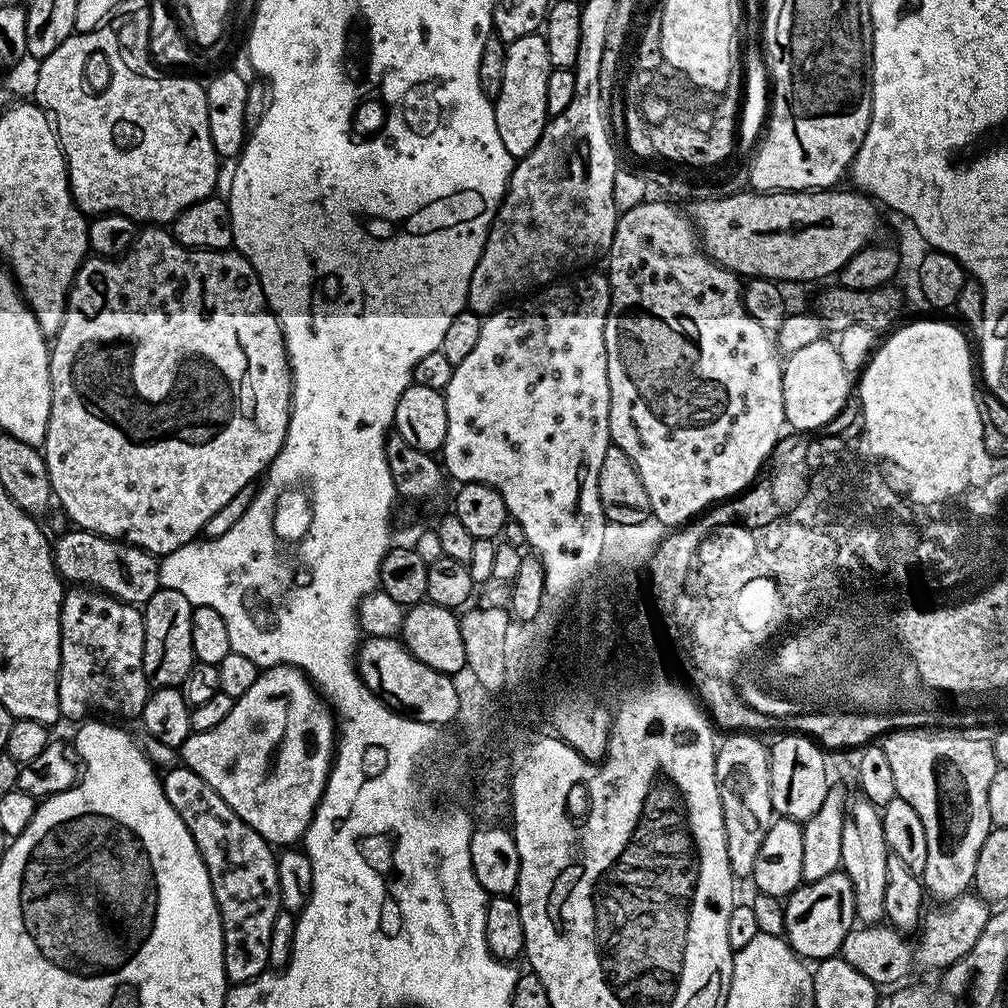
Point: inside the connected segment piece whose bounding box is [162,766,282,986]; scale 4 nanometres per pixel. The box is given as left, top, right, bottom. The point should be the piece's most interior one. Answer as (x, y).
(242, 865)

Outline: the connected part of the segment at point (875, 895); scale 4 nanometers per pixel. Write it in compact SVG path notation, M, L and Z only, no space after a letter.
M860 798L857 801L846 812L840 867L850 878L856 895L856 920L864 926L876 926L885 919L886 866L890 853L882 834L881 809L874 807L869 800Z

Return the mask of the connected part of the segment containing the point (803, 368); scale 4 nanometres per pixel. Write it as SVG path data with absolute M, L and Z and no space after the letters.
M828 338L810 342L810 346L802 346L802 350L787 353L782 367L782 398L787 427L800 434L812 434L815 428L823 429L842 410L850 395L850 373L846 366L842 366L835 343Z

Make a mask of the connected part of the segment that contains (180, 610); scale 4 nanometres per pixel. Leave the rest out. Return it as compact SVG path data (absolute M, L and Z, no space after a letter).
M161 586L150 598L142 605L144 613L144 649L142 650L142 666L148 679L149 685L153 689L158 688L180 688L184 679L190 674L193 665L197 663L194 654L194 642L190 638L190 626L192 625L193 604L178 590L170 590Z

